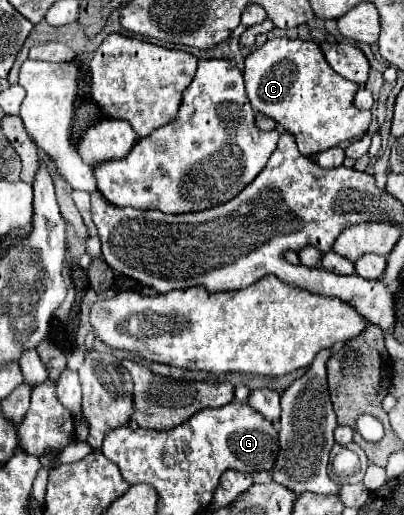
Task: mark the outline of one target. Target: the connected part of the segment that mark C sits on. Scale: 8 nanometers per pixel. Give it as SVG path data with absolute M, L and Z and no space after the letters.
M273 38L245 58L243 76L245 76L247 98L253 106L253 110L273 118L289 134L293 134L295 142L299 146L299 152L305 156L329 150L343 142L357 140L359 136L363 136L367 132L367 128L371 124L371 112L357 110L353 106L353 96L359 90L359 86L355 86L355 82L347 82L343 76L339 76L335 70L331 70L331 66L327 64L327 60L321 52L321 46L315 42Z

